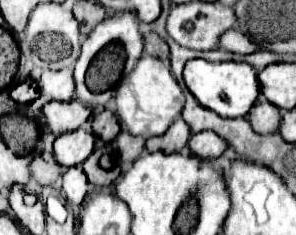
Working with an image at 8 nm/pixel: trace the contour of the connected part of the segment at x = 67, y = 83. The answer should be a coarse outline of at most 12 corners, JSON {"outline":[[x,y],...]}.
{"outline":[[72,69],[44,71],[38,87],[54,101],[74,99]]}

